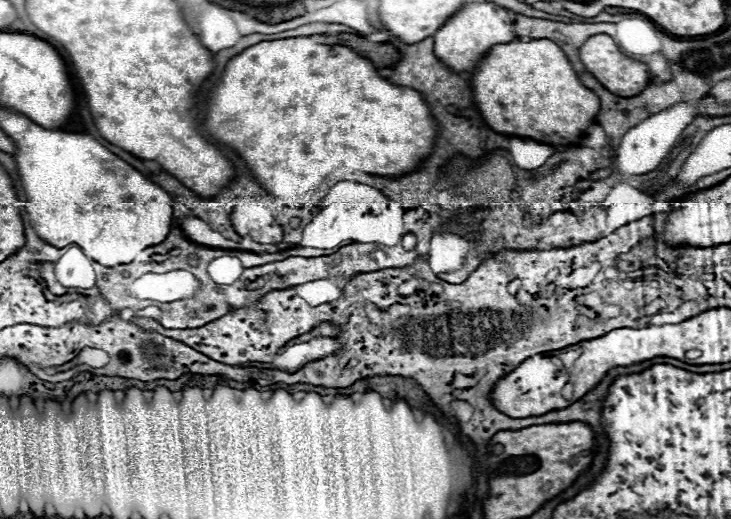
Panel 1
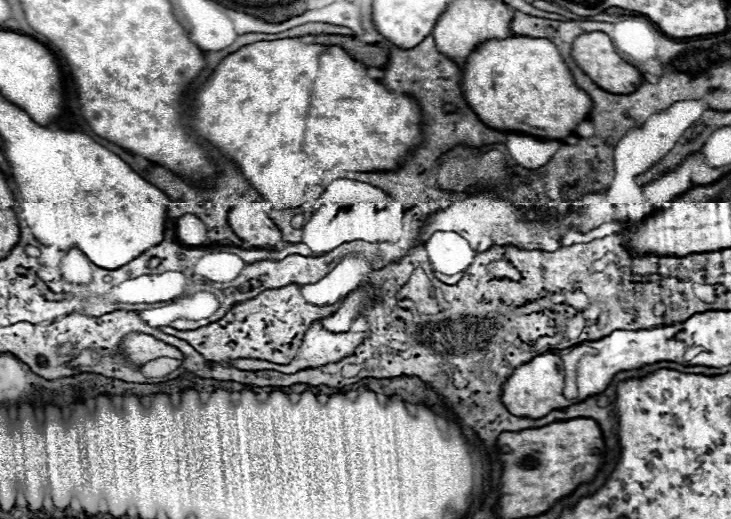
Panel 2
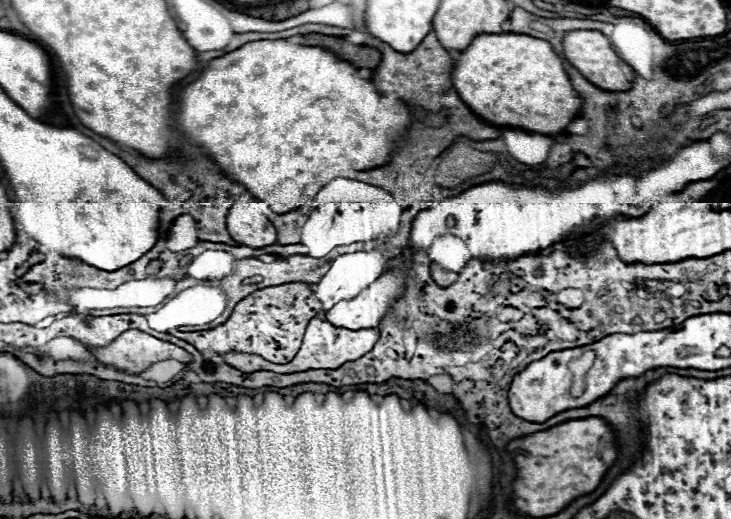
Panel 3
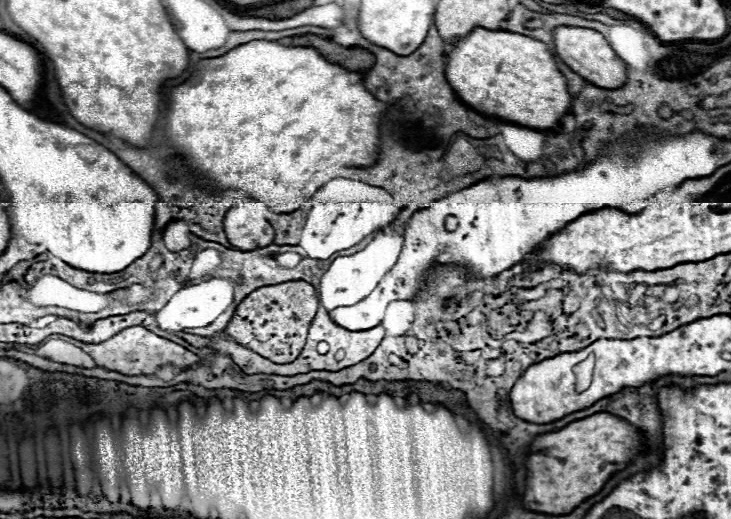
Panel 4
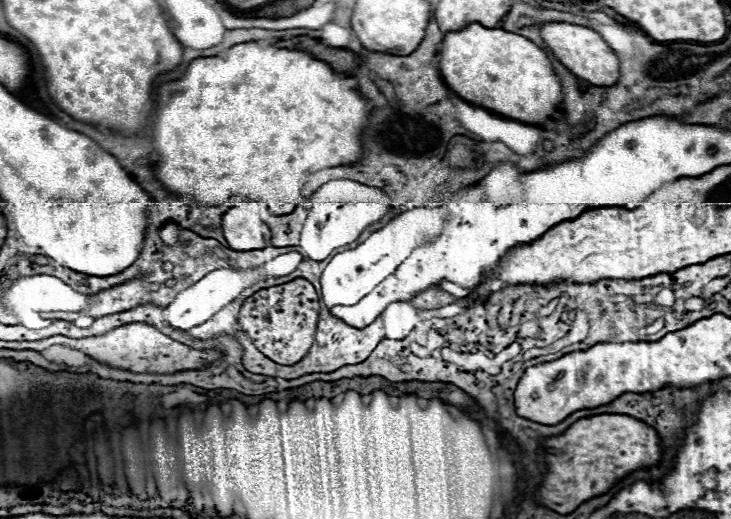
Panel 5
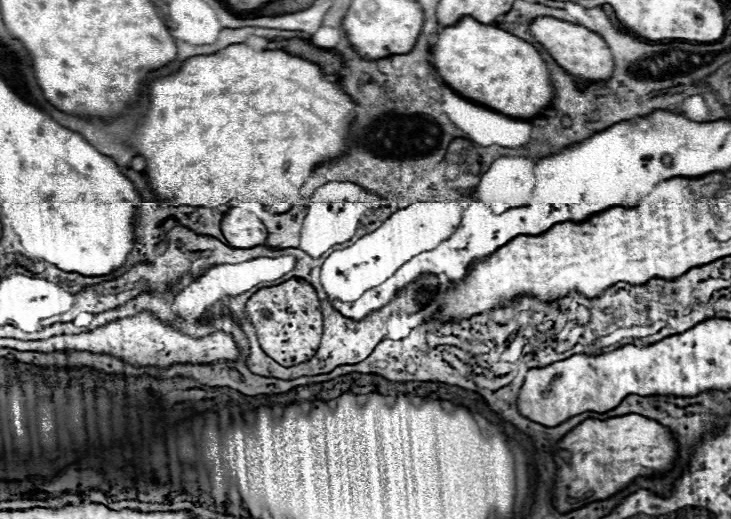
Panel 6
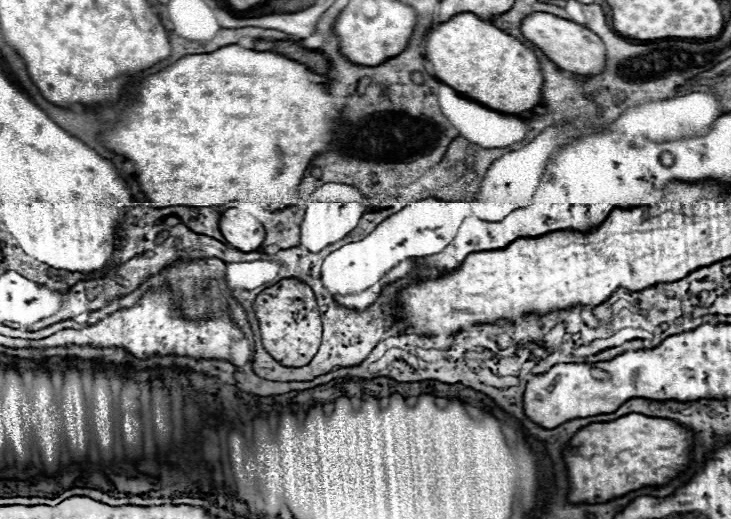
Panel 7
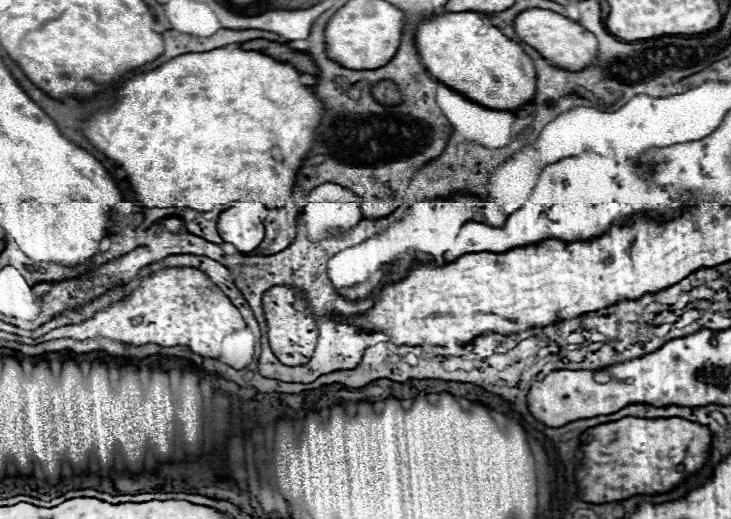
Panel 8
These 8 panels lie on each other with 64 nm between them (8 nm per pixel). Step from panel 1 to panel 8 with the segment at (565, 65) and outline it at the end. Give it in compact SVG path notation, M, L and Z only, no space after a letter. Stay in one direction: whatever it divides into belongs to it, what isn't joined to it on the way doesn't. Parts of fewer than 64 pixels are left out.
M448 12L428 16L418 26L416 46L434 78L480 106L516 112L530 104L536 94L536 68L532 58L482 14Z

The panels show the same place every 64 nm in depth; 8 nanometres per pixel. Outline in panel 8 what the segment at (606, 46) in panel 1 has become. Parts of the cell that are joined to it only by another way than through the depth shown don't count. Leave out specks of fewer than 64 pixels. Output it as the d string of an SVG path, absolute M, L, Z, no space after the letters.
M530 8L518 14L518 18L514 20L514 30L516 34L530 46L534 46L546 60L552 60L558 68L564 70L584 70L588 66L594 66L596 58L598 58L598 40L592 32L588 32L586 28L582 28L580 24L550 12L550 10L542 10L542 8Z

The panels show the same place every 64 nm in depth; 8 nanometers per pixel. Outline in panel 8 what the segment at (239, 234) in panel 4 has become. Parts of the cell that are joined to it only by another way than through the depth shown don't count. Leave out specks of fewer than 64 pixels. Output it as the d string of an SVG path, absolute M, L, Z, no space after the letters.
M248 202L234 204L220 214L218 232L222 240L232 244L238 252L252 252L264 240L264 224L258 216L244 210L244 204Z

